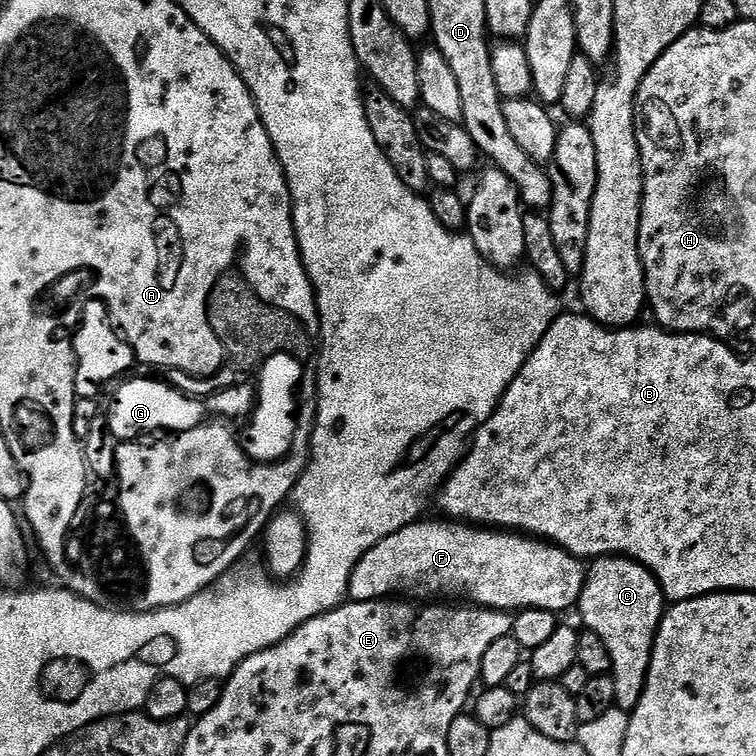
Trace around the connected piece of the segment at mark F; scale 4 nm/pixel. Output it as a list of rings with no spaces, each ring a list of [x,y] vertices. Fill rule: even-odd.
[[[421,518],[414,524],[408,524],[402,530],[390,534],[390,538],[382,538],[365,554],[354,566],[348,583],[348,596],[353,601],[357,600],[382,600],[385,598],[411,598],[416,602],[436,602],[439,596],[445,596],[448,602],[467,602],[472,606],[481,608],[494,608],[497,610],[523,610],[525,608],[537,608],[538,610],[550,610],[557,614],[563,614],[567,608],[575,609],[584,589],[584,577],[586,568],[577,557],[557,548],[555,544],[549,544],[539,538],[533,538],[527,534],[521,534],[515,530],[497,530],[487,526],[473,526],[467,522],[457,522],[451,518],[439,518],[440,520],[428,520]]]

